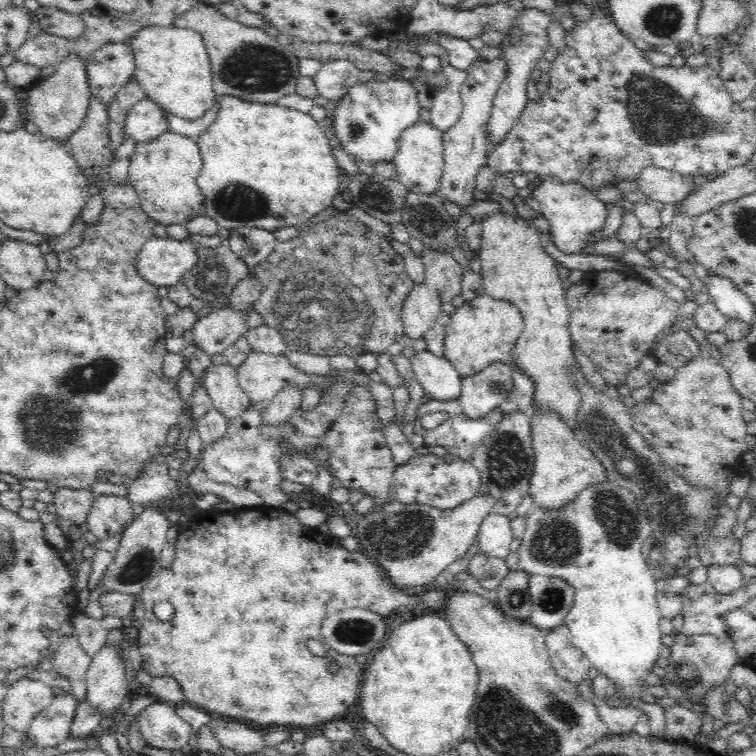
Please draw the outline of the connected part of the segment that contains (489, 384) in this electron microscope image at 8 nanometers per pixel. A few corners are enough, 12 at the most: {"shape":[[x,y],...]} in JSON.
{"shape":[[509,363],[462,378],[461,409],[476,420],[514,391]]}

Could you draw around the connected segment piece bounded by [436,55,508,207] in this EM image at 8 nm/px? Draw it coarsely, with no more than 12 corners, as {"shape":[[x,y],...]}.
{"shape":[[503,56],[478,58],[461,84],[463,109],[443,131],[436,194],[476,201],[487,164],[487,122],[508,72]]}

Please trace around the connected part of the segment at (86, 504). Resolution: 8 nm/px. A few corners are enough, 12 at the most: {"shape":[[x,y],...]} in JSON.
{"shape":[[58,487],[57,515],[77,526],[87,522],[90,489]]}

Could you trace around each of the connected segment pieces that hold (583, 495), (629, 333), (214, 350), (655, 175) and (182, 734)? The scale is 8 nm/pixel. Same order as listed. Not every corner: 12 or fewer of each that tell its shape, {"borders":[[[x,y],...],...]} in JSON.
{"borders":[[[606,478],[532,508],[519,568],[574,587],[572,644],[642,700],[665,652],[653,536]],[[680,304],[654,308],[572,312],[573,343],[618,389],[676,324]],[[222,305],[202,313],[194,347],[223,354],[247,332],[248,312]],[[646,166],[634,181],[648,198],[680,202],[695,191],[692,175]],[[156,701],[136,716],[153,748],[178,751],[193,729],[175,705]]]}

